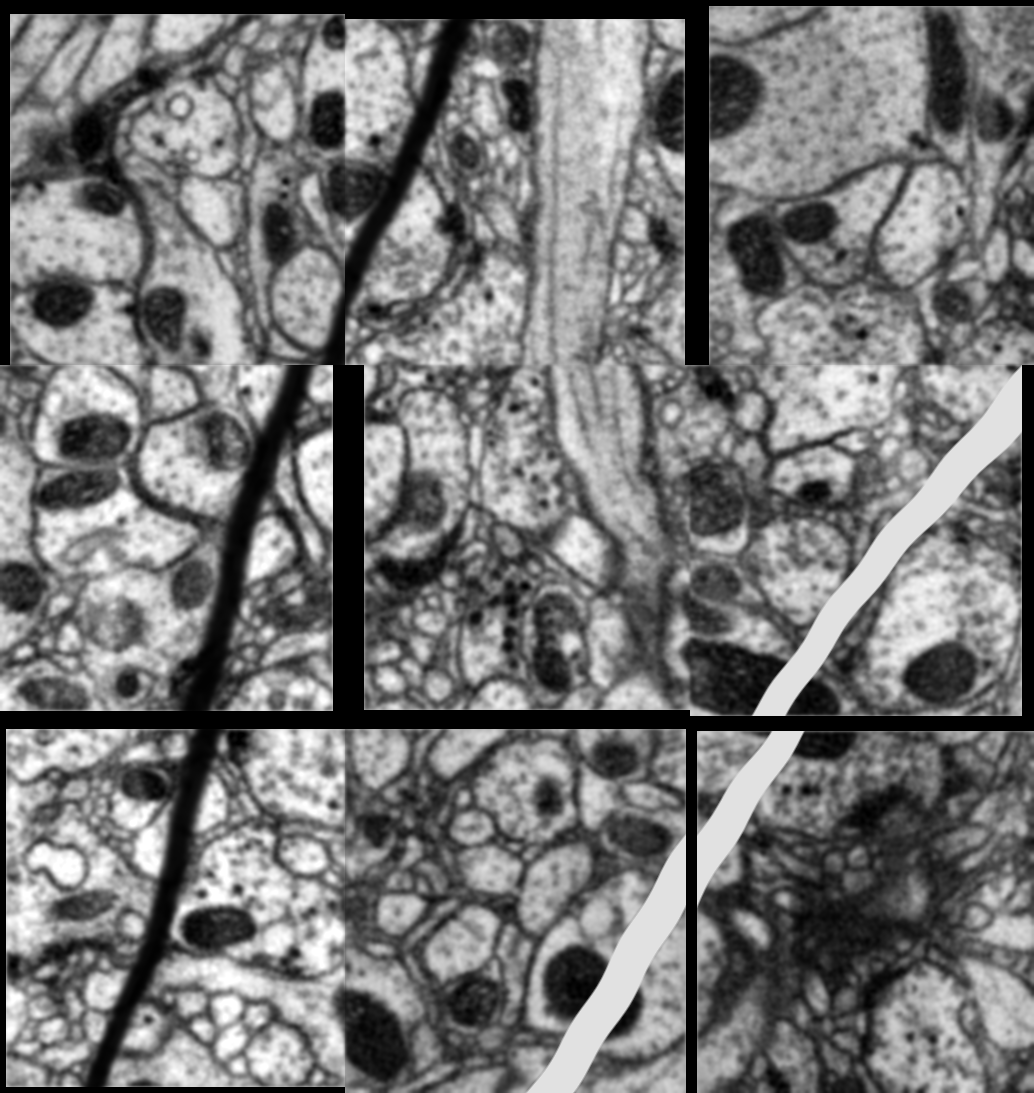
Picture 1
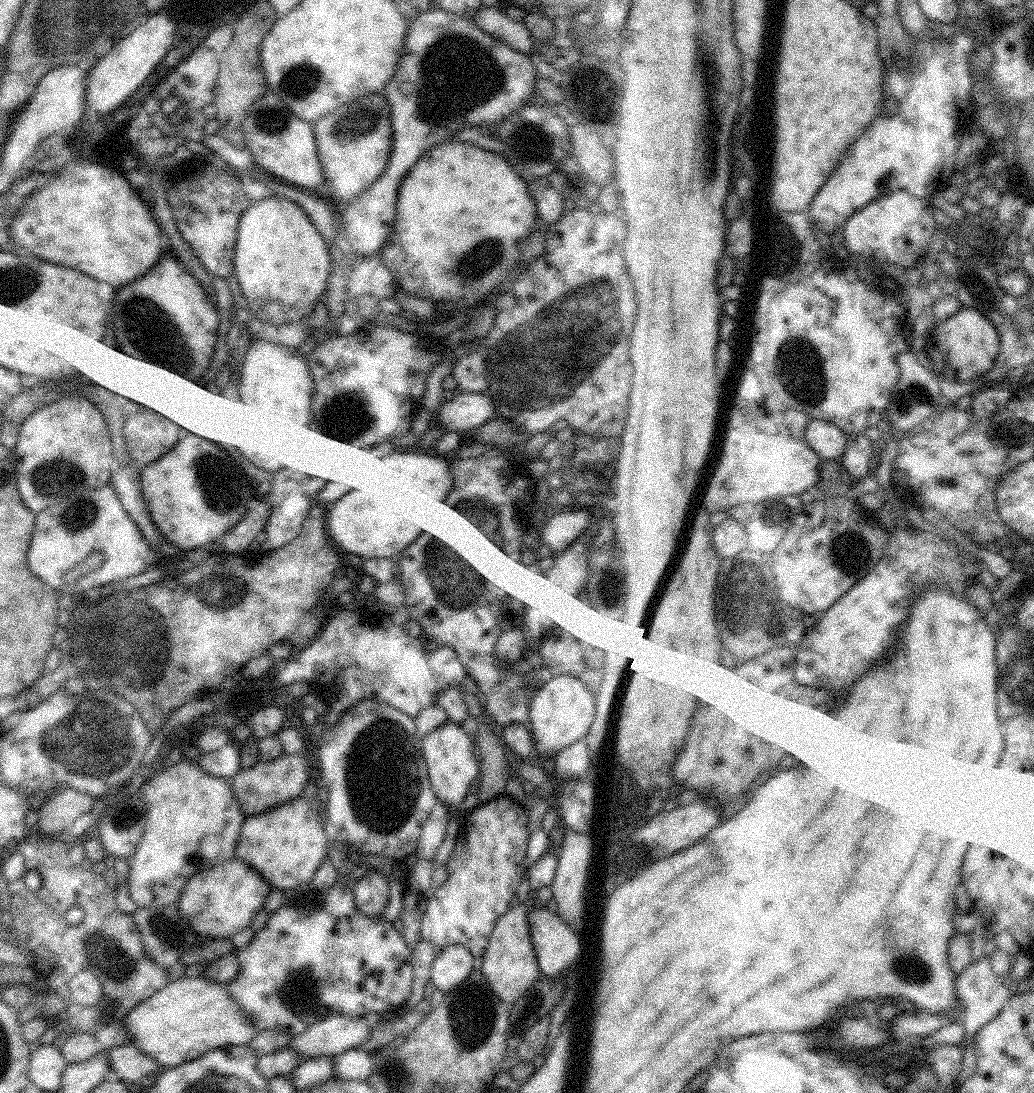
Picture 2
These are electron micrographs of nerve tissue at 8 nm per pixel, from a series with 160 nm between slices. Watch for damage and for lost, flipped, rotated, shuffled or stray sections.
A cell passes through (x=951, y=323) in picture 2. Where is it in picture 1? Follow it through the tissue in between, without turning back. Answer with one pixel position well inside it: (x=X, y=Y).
(x=974, y=365)

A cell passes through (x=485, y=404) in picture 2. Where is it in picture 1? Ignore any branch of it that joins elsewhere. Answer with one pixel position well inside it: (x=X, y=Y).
(x=325, y=377)

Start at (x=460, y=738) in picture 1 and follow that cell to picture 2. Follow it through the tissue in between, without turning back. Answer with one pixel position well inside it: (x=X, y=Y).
(x=564, y=711)

